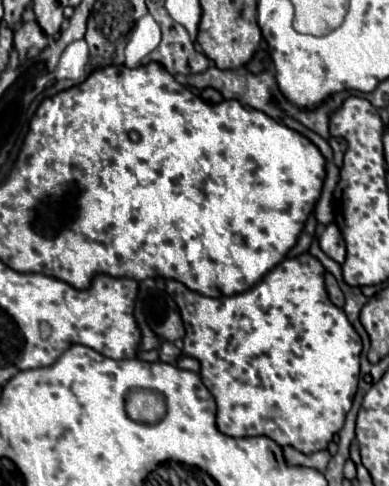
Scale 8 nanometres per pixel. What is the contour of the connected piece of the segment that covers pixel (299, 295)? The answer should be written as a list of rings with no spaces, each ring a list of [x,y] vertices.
[[[302,253],[294,259],[284,259],[280,265],[276,265],[276,269],[272,269],[272,273],[268,273],[264,277],[264,281],[260,281],[258,285],[254,285],[252,289],[240,293],[240,295],[232,295],[232,297],[204,297],[200,293],[190,291],[188,287],[184,287],[178,281],[172,279],[158,279],[158,289],[162,289],[164,293],[168,293],[176,305],[180,307],[180,315],[186,327],[186,335],[184,335],[184,349],[182,353],[188,357],[194,357],[200,361],[202,371],[200,377],[204,381],[204,385],[208,387],[208,391],[212,393],[218,413],[216,413],[216,427],[230,437],[270,437],[272,441],[276,441],[280,447],[294,447],[304,455],[312,455],[318,451],[324,451],[328,447],[328,443],[334,439],[334,435],[342,429],[346,413],[352,407],[354,395],[356,395],[356,387],[358,387],[358,375],[360,375],[360,351],[362,351],[362,341],[360,335],[354,331],[354,327],[350,325],[350,321],[346,319],[344,311],[340,307],[336,307],[330,299],[328,293],[324,289],[324,267],[320,265],[320,261],[316,261],[316,257],[312,257],[310,253]]]

